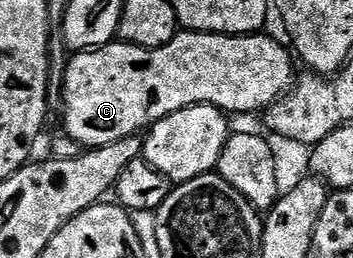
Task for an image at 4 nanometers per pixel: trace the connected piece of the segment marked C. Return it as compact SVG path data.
M187 30L163 47L134 47L131 43L115 41L105 47L79 51L69 56L62 82L60 110L62 123L66 126L63 127L65 134L89 149L137 136L164 117L201 103L218 107L224 113L261 112L286 94L296 78L295 60L287 51L276 40L269 39L266 33L211 35Z

